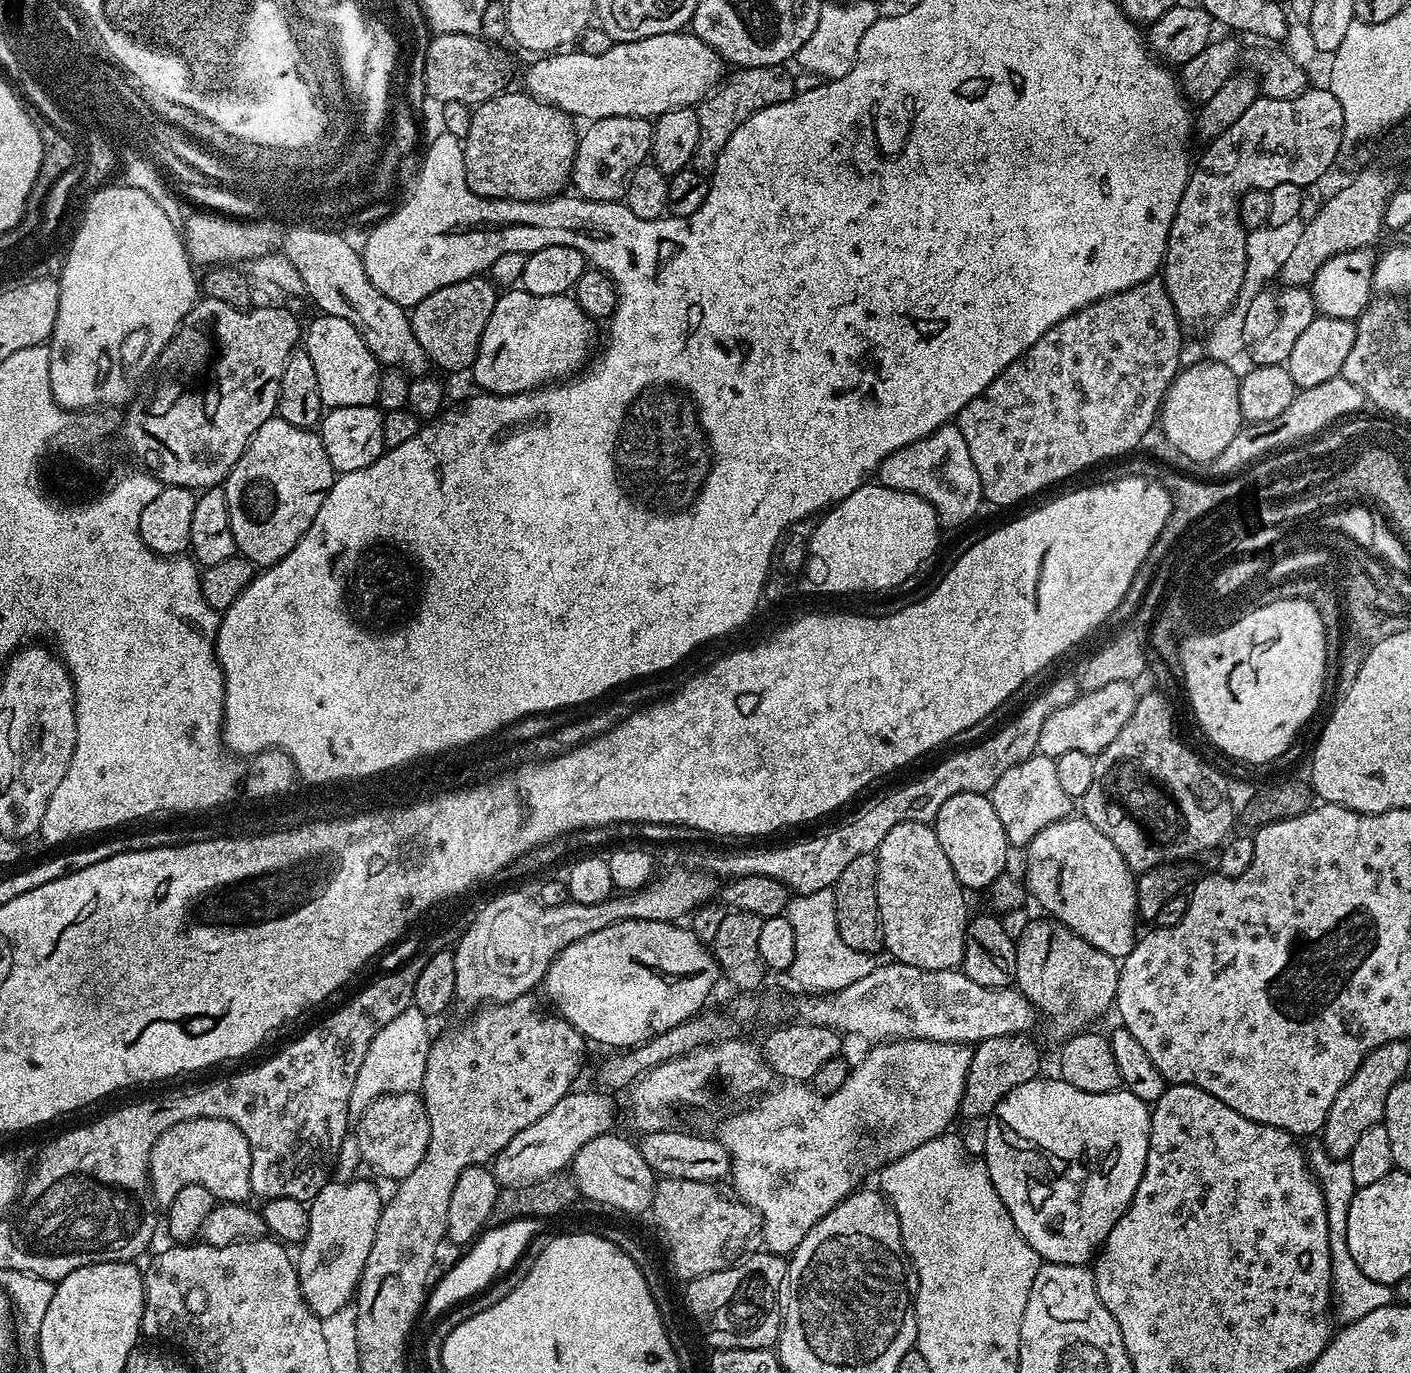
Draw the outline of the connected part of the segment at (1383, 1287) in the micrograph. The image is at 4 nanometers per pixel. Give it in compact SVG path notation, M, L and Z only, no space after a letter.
M1323 1143L1307 1145L1308 1166L1313 1176L1320 1182L1324 1190L1326 1202L1326 1218L1330 1230L1330 1254L1332 1255L1332 1302L1334 1316L1341 1325L1352 1324L1358 1318L1366 1318L1373 1310L1382 1310L1382 1306L1393 1303L1394 1288L1391 1284L1374 1282L1374 1278L1366 1278L1362 1270L1358 1270L1358 1262L1354 1262L1354 1254L1350 1254L1350 1246L1346 1242L1346 1218L1350 1214L1350 1202L1356 1193L1354 1174L1350 1174L1347 1160L1334 1158Z

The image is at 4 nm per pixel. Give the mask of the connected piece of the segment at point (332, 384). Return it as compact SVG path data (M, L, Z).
M323 314L317 317L303 333L302 348L310 354L310 362L314 362L314 374L318 374L318 394L324 408L375 405L382 368L380 361L374 358L370 346L362 342L358 330L354 330L346 318Z

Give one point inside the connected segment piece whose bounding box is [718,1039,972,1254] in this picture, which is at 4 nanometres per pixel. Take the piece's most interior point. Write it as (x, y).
(796, 1155)

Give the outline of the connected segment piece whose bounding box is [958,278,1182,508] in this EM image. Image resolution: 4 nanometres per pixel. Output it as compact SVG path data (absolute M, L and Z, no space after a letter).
M1160 278L1146 280L1138 286L1115 292L1093 304L1087 304L1082 310L1062 318L1062 322L1046 330L1046 334L1042 334L1042 338L1038 338L1038 342L1034 342L1030 350L1026 350L1024 355L1010 362L1010 366L1006 366L1006 370L1002 370L1002 374L998 374L998 378L994 378L994 382L990 382L990 386L982 390L982 394L975 396L960 411L958 427L962 438L966 438L970 458L974 458L974 470L978 470L985 501L989 505L992 503L1000 508L1008 508L1011 504L1016 504L1019 500L1024 500L1027 496L1032 496L1035 492L1040 492L1043 488L1048 488L1051 484L1056 484L1059 480L1064 480L1067 476L1098 463L1099 460L1108 460L1111 456L1124 456L1127 452L1134 451L1140 443L1141 447L1149 435L1147 432L1157 423L1164 395L1168 393L1177 372L1181 371L1180 331L1182 331L1180 319L1176 316L1174 306L1170 302L1170 294L1166 294L1166 286Z

